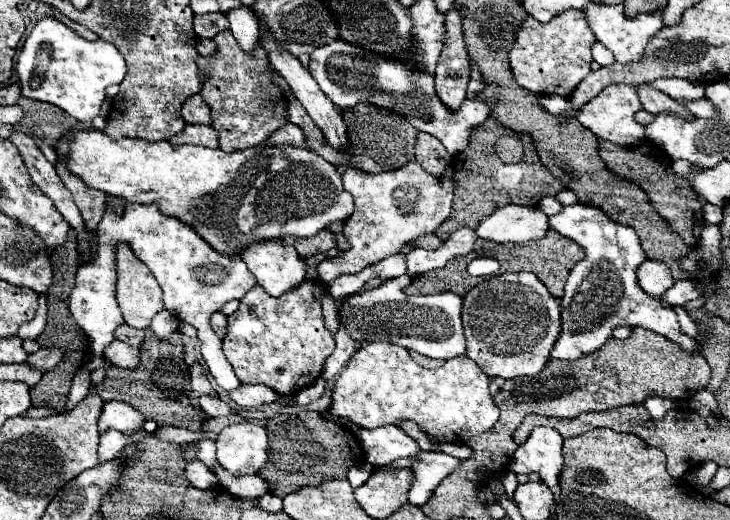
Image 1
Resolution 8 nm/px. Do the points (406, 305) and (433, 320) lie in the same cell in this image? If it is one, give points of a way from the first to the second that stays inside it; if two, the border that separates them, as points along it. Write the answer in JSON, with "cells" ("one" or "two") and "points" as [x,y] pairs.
{"cells":"one","points":[[416,320]]}

